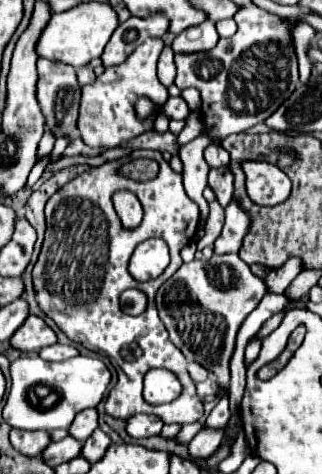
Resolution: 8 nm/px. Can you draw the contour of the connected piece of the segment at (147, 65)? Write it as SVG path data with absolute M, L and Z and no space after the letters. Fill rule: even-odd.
M151 39L151 41L143 43L141 47L137 47L123 65L105 69L105 73L101 77L97 77L95 83L83 87L77 129L79 129L79 137L83 139L85 145L95 147L95 149L115 149L147 131L153 131L153 121L155 121L157 113L153 113L145 119L137 117L131 95L147 97L149 101L153 101L153 105L157 109L169 99L167 87L161 85L157 79L157 59L161 55L161 49L163 49L163 41Z

